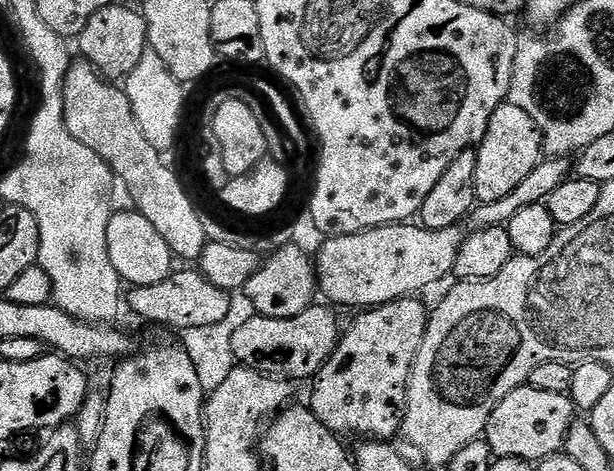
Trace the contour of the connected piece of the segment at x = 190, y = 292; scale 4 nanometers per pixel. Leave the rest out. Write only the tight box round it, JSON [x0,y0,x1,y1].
[126,269,232,333]

